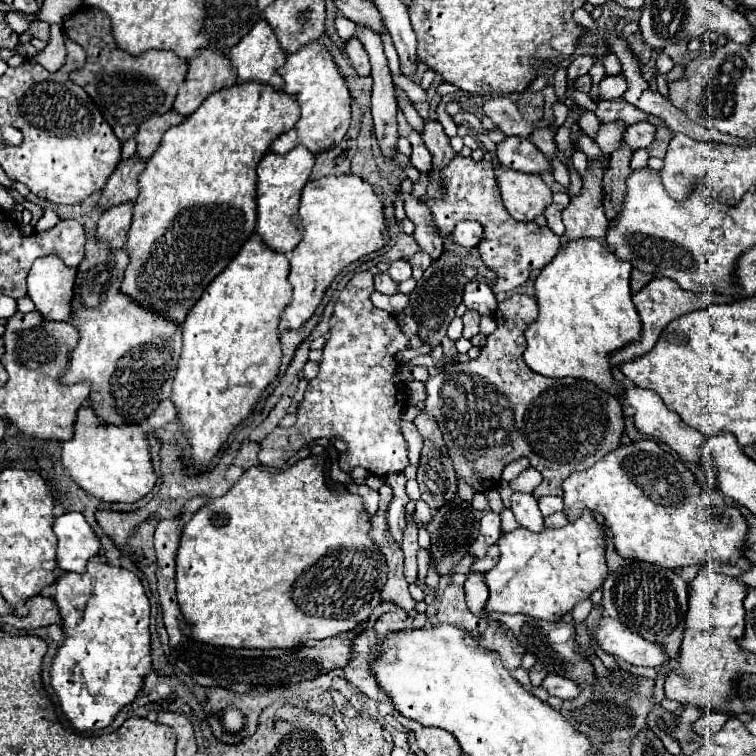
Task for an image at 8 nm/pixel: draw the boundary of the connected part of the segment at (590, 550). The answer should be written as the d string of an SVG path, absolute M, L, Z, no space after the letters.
M590 510L564 528L544 528L540 532L518 526L498 540L500 560L484 574L490 590L486 612L530 614L540 620L560 620L578 600L588 598L608 574L604 558L604 534Z

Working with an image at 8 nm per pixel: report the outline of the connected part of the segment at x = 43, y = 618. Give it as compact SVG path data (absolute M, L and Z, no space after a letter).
M34 596L26 602L28 614L22 618L14 616L14 628L18 630L34 630L48 624L58 624L58 608L50 604L48 596Z

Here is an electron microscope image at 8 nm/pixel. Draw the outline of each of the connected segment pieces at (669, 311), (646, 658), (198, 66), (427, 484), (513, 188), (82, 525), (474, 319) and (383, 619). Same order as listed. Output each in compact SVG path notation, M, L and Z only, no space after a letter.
M654 278L650 284L646 284L638 294L632 296L634 300L634 306L640 314L640 320L642 320L642 332L640 332L640 340L636 342L630 342L626 346L622 346L620 350L614 350L610 354L610 366L616 366L616 364L622 364L626 360L632 360L636 356L642 356L646 354L658 340L660 332L668 326L668 322L672 322L674 318L682 316L682 314L688 314L688 312L694 312L694 310L702 310L702 308L708 308L712 304L730 304L736 300L736 296L724 296L724 294L718 294L718 292L688 292L688 290L682 290L676 282L668 280L668 278Z
M608 616L598 620L594 640L606 654L612 654L634 666L660 668L666 662L666 654L662 648L658 648L658 644L650 644L648 640L642 640L642 636L634 636L634 632L630 632L622 622Z
M200 52L194 60L188 62L188 72L172 108L190 116L206 96L234 86L234 72L230 72L230 60L220 52Z
M416 404L418 408L418 416L414 418L414 426L418 428L418 432L424 438L424 448L422 448L422 456L420 456L420 464L418 464L418 484L420 484L420 494L422 500L434 510L440 508L440 504L446 504L446 500L452 500L456 494L456 474L454 474L454 466L452 460L448 456L448 450L444 448L444 440L442 440L442 432L438 428L438 422L434 416L430 416L430 412L424 408L424 404Z
M498 168L496 180L504 206L514 220L534 220L552 202L552 190L546 186L540 174Z
M66 512L52 524L58 536L56 562L66 572L86 572L86 562L98 554L100 540L80 512Z
M466 310L466 314L462 316L462 322L464 322L464 332L462 332L464 338L472 338L474 334L478 334L478 322L480 322L478 312Z
M392 608L390 612L382 614L376 622L374 622L374 630L378 632L380 638L386 638L388 634L394 634L394 632L400 632L404 630L404 620L406 620L408 612L402 610L402 608Z

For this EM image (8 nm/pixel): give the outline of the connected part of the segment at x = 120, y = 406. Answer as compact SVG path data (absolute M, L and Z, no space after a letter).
M88 238L86 240L86 256L82 260L82 264L78 266L78 272L76 272L76 282L74 282L74 296L72 296L72 316L70 320L74 322L76 330L80 332L80 340L78 340L78 346L74 348L72 352L72 358L70 358L70 368L66 370L66 374L60 378L60 384L68 386L68 384L78 384L78 382L88 382L90 384L90 396L88 396L88 402L92 406L92 410L96 412L96 416L104 422L104 424L112 424L112 426L122 426L122 424L142 424L156 408L162 400L166 400L170 396L170 390L172 390L172 380L174 380L174 372L176 372L176 362L178 362L178 356L180 356L180 350L182 350L182 330L180 328L174 328L172 324L166 324L166 320L158 320L158 316L150 316L150 312L142 312L142 308L138 308L138 304L134 304L132 300L126 300L126 296L122 296L122 292L118 292L120 288L120 274L124 272L126 268L126 250L118 250L118 252L108 252L106 244L94 240L94 238Z

